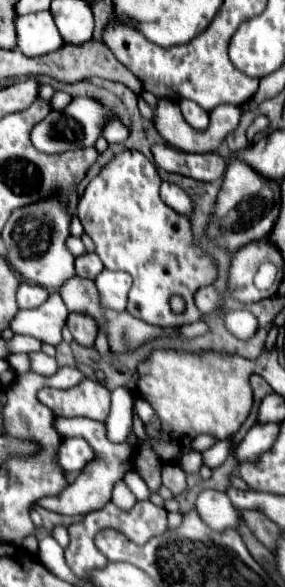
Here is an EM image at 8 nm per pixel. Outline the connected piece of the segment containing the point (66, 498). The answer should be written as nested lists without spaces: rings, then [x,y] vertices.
[[[58,418],[56,420],[56,430],[58,430],[58,434],[62,438],[72,438],[72,436],[84,438],[90,444],[90,448],[94,450],[94,460],[80,472],[76,482],[72,482],[60,496],[42,498],[42,500],[38,500],[34,504],[44,506],[48,510],[58,510],[60,514],[68,514],[68,516],[88,514],[92,510],[100,510],[104,504],[110,502],[114,484],[124,480],[124,476],[130,470],[134,470],[134,460],[136,460],[136,456],[140,452],[140,440],[138,440],[136,432],[130,430],[130,434],[128,434],[128,438],[124,442],[112,442],[108,438],[106,424],[98,422],[98,420],[88,420],[88,418]]]

